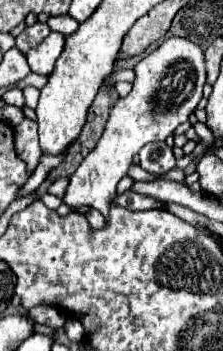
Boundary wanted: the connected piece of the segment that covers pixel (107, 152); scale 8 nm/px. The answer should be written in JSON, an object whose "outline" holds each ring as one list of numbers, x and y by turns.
{"outline":[[168,38,134,66,134,74,132,92,112,106,100,142,70,178,64,202,74,210,90,206,98,208,106,216,110,198,116,196,116,186,126,176,140,148,148,142,166,140,182,122,188,120,202,100,202,88,206,82,204,50,186,38]]}

